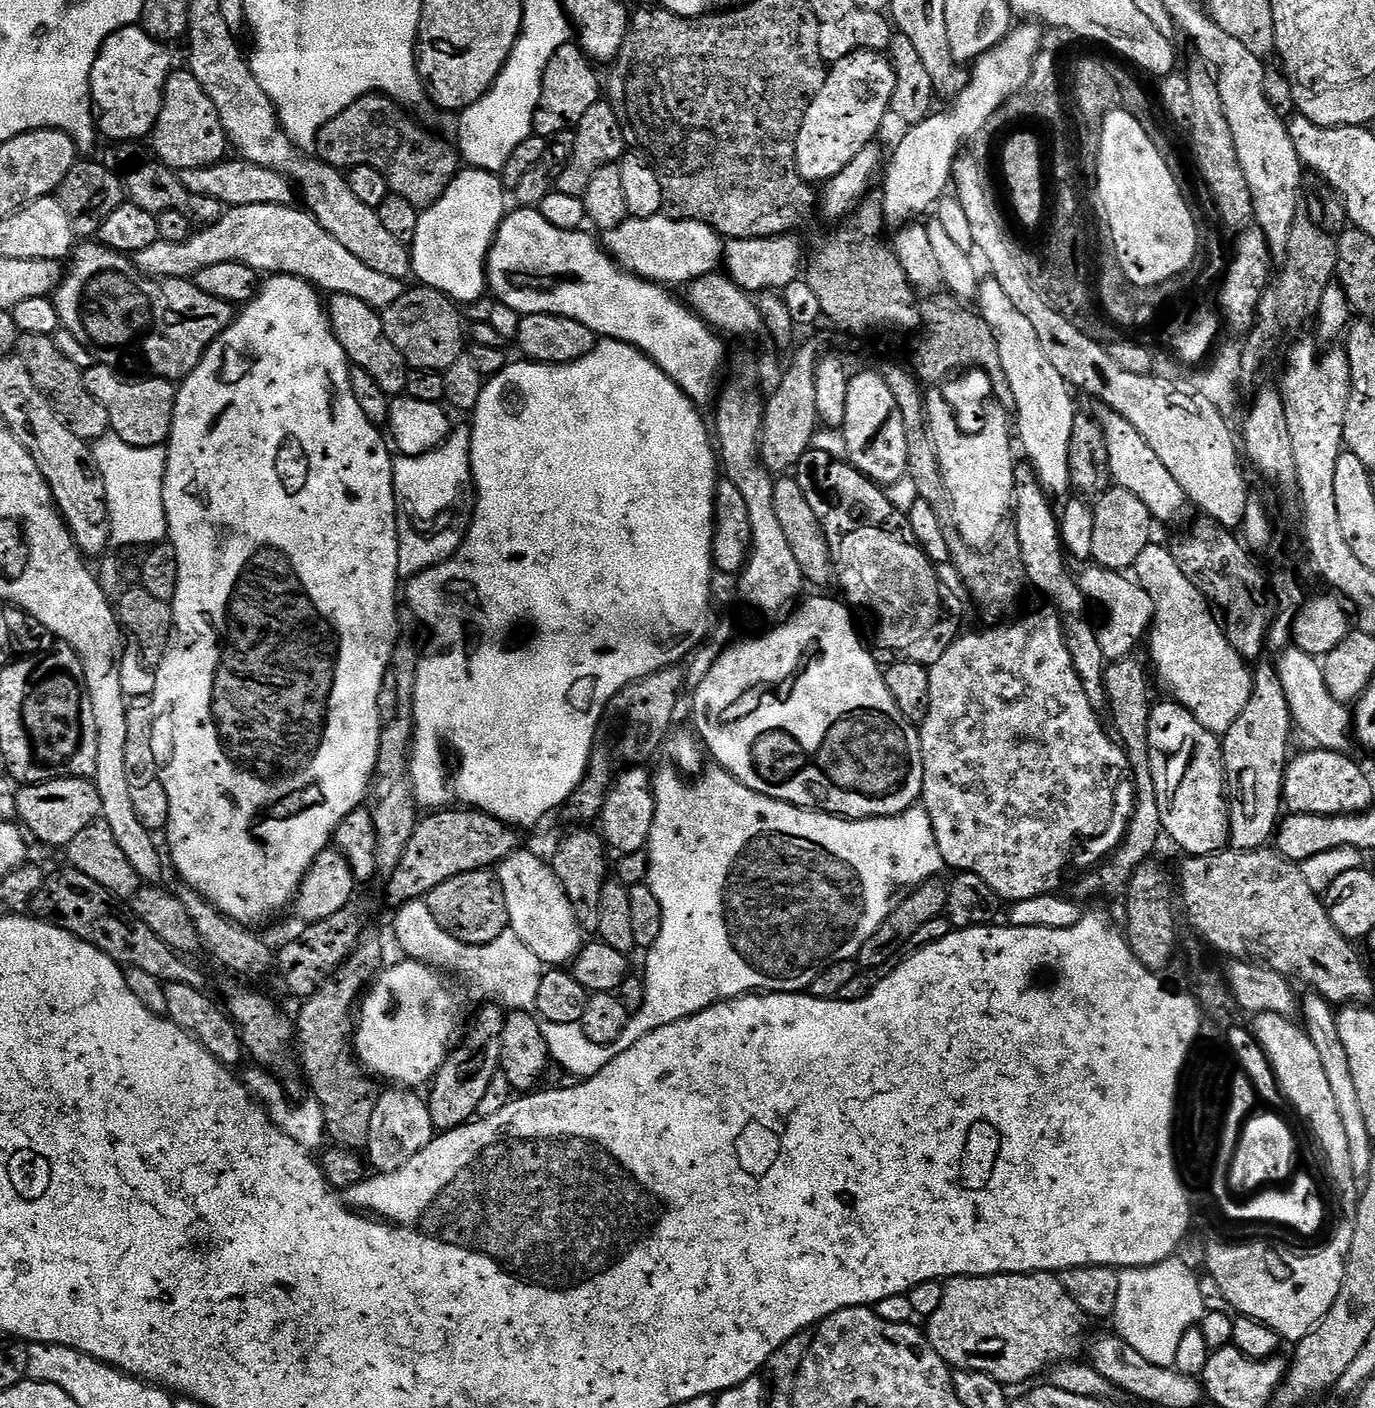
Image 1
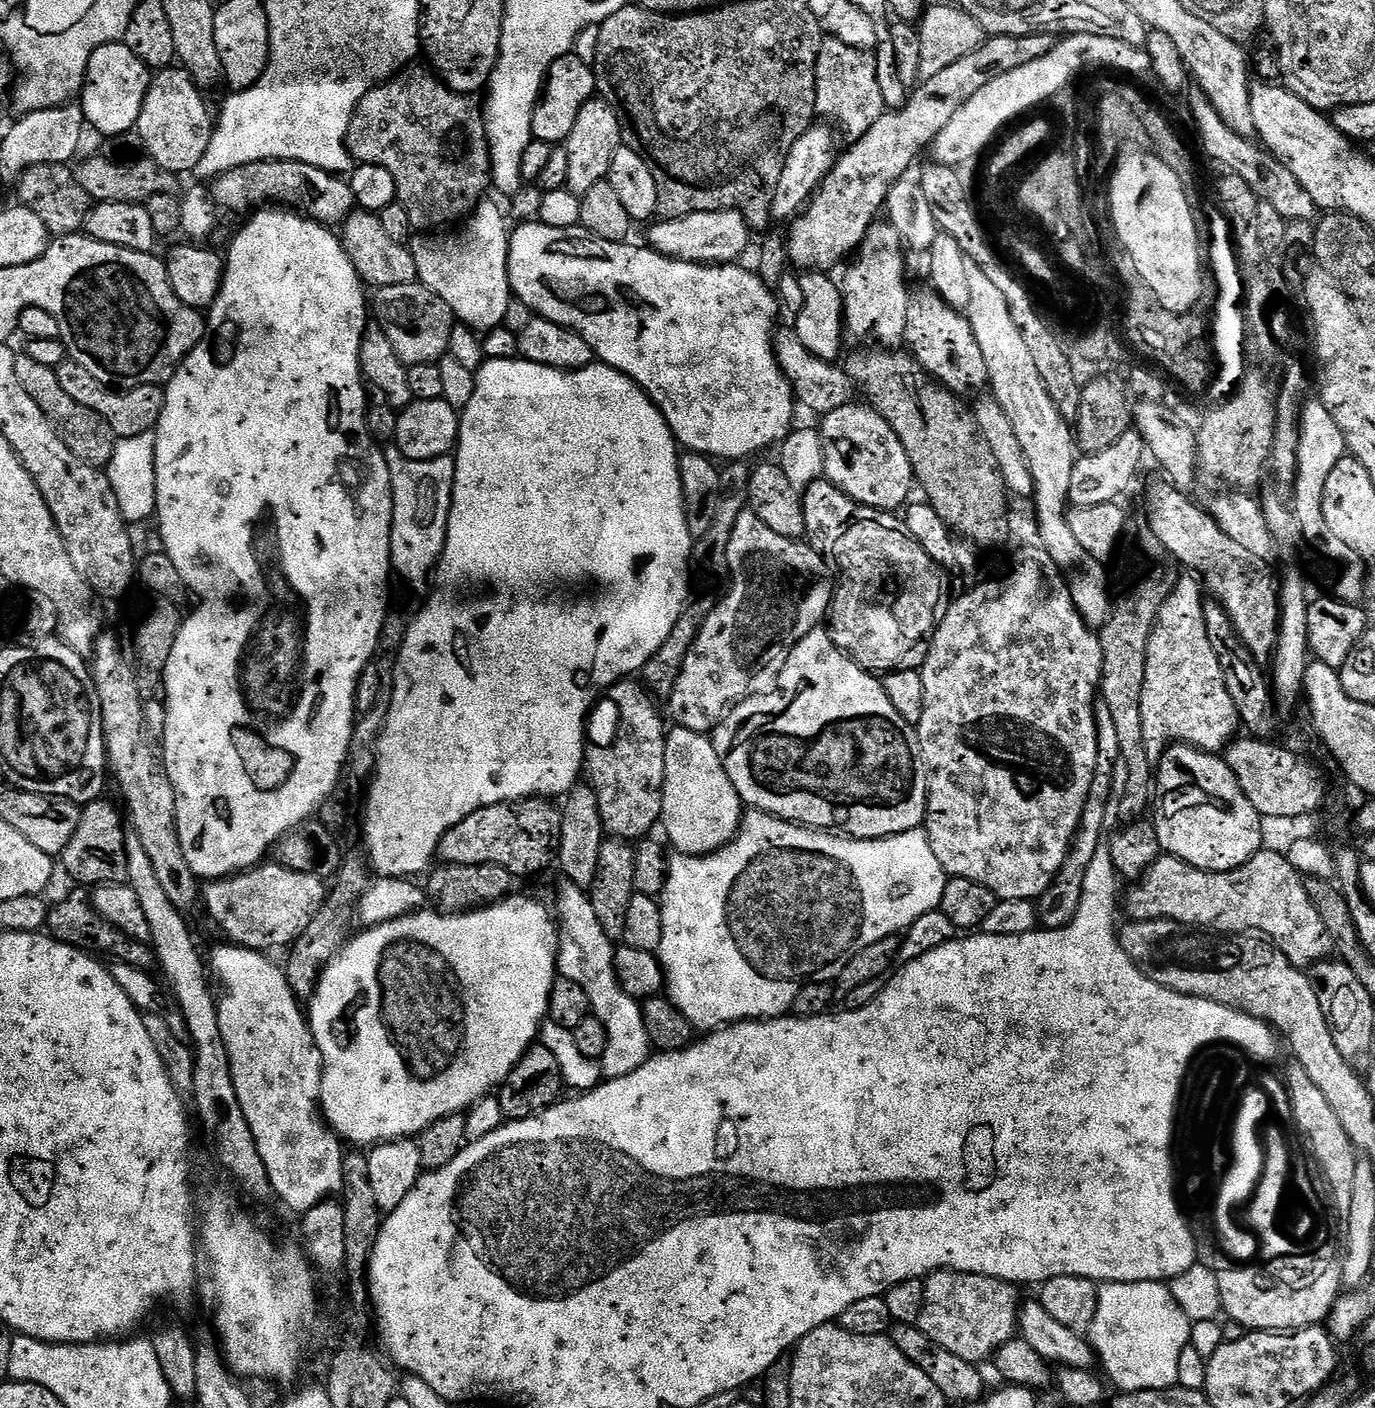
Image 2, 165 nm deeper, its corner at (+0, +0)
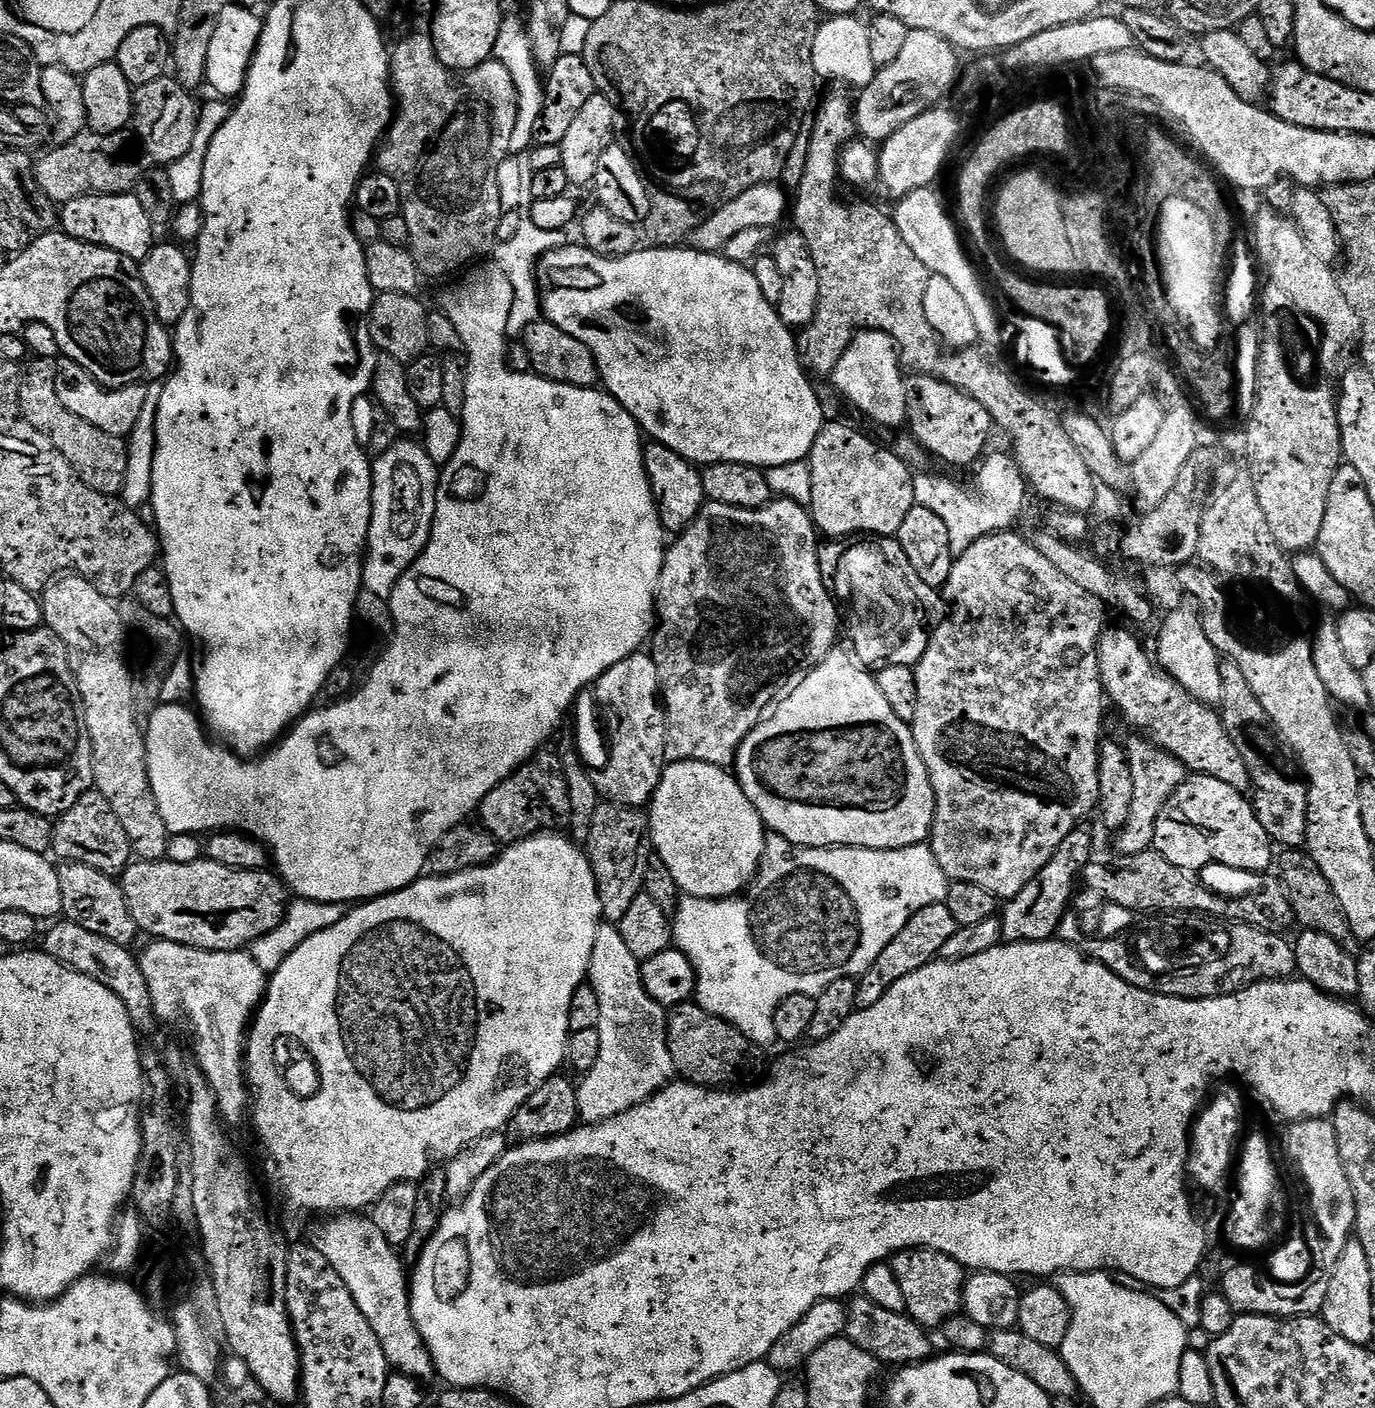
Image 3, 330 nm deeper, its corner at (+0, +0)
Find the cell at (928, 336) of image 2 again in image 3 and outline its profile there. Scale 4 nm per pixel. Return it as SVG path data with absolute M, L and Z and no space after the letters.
M912 374L905 379L904 385L910 432L929 453L936 456L938 454L942 459L949 460L960 468L974 463L977 459L976 464L985 455L984 447L987 446L994 427L994 421L986 405L939 376Z

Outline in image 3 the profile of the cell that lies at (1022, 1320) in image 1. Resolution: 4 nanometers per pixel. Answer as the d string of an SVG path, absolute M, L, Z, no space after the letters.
M908 1248L891 1257L890 1263L894 1274L898 1274L902 1295L906 1297L907 1315L917 1320L922 1327L939 1329L951 1316L961 1315L966 1269L954 1258L929 1248Z

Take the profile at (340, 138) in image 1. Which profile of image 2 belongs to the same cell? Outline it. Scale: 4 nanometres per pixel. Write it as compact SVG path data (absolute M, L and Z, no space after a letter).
M408 66L399 74L379 83L375 88L370 88L363 98L358 102L354 114L350 118L348 127L348 154L356 164L373 164L382 166L394 174L394 186L396 187L396 198L405 210L410 214L410 222L413 229L416 230L440 230L443 224L452 224L455 220L463 221L465 217L474 211L477 204L485 199L487 188L492 184L492 155L488 144L488 131L484 125L485 109L476 101L477 97L472 94L456 92L453 88L448 87L439 75L431 67L416 68L417 66Z

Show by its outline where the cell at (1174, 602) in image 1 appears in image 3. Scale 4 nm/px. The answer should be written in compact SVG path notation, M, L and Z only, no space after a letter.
M1136 740L1133 744L1127 745L1130 771L1133 772L1134 777L1134 806L1130 812L1130 818L1119 829L1120 837L1116 840L1115 851L1121 856L1142 854L1152 848L1158 818L1162 814L1166 802L1174 794L1174 790L1178 790L1178 786L1184 784L1190 775L1177 756L1172 756L1171 753L1164 751L1155 742L1144 740Z

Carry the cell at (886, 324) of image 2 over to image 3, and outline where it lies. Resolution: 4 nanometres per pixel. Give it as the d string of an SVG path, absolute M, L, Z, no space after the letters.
M857 332L852 337L846 354L838 362L836 371L831 373L830 380L836 383L836 388L865 416L884 428L905 427L906 414L906 379L902 367L902 357L895 340L891 340L885 332Z

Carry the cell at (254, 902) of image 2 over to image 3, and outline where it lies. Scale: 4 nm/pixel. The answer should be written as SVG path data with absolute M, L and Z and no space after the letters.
M167 858L129 863L118 883L130 906L137 929L146 931L156 940L169 940L207 952L239 952L247 949L262 934L270 934L286 914L290 903L290 889L272 870L234 870L218 862L201 858L179 864Z

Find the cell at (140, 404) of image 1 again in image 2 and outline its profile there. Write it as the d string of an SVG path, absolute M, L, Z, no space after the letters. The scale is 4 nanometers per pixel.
M71 358L65 360L64 365L56 369L56 373L58 382L62 382L62 390L66 390L66 394L70 394L74 402L86 406L86 410L94 410L94 414L106 418L106 422L110 422L117 437L134 438L138 434L146 434L153 431L160 420L164 405L164 388L159 384L117 390L115 387L98 382L98 378L94 378L94 374L86 370L86 366L78 366Z

